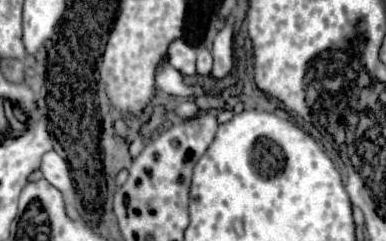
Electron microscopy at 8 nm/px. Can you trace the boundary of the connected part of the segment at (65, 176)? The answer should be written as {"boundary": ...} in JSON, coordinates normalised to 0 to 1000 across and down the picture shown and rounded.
{"boundary":[[[124,631],[109,656],[109,730],[140,772],[150,780],[166,813],[187,788],[187,739],[181,739],[181,705],[176,680],[145,639],[145,631]]]}

